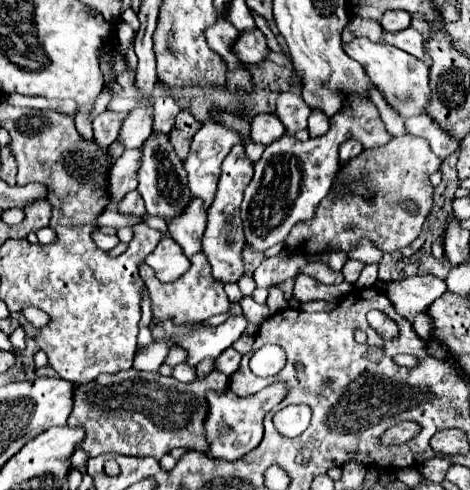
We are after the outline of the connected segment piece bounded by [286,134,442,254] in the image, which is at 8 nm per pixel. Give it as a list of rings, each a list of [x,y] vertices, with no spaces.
[[[398,136],[392,138],[382,152],[370,152],[364,150],[358,158],[354,158],[348,166],[342,168],[340,180],[350,182],[364,178],[370,188],[376,190],[372,202],[360,196],[346,196],[336,198],[328,194],[322,204],[318,206],[318,212],[314,220],[296,224],[286,238],[286,248],[296,250],[298,254],[310,252],[312,240],[312,254],[324,254],[332,250],[350,250],[362,236],[368,236],[376,248],[382,252],[394,252],[398,248],[408,246],[420,232],[426,216],[432,208],[432,184],[430,174],[434,174],[440,168],[442,160],[430,150],[428,142],[424,138],[416,136]]]

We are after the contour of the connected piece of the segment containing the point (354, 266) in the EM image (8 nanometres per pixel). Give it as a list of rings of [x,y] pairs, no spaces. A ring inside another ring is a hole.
[[[348,260],[348,262],[344,264],[344,268],[342,268],[344,280],[346,280],[346,282],[356,282],[358,276],[360,276],[360,272],[362,272],[362,268],[364,268],[362,262],[358,262],[358,260]]]

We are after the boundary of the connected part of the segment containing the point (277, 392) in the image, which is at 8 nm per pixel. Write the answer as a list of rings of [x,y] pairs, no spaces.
[[[276,382],[262,392],[254,396],[238,396],[230,388],[224,390],[208,390],[206,392],[206,402],[208,402],[208,414],[204,420],[204,432],[206,432],[206,442],[208,448],[204,450],[206,456],[216,458],[216,460],[236,460],[242,458],[250,448],[256,448],[262,440],[262,420],[266,412],[272,410],[282,398],[286,396],[286,384]]]

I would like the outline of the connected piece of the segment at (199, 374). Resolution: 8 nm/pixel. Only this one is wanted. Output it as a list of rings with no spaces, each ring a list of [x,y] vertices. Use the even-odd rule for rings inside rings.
[[[214,358],[202,360],[202,362],[196,366],[196,380],[202,380],[202,378],[206,378],[210,372],[214,372],[214,366],[216,366],[216,360],[214,360]]]

